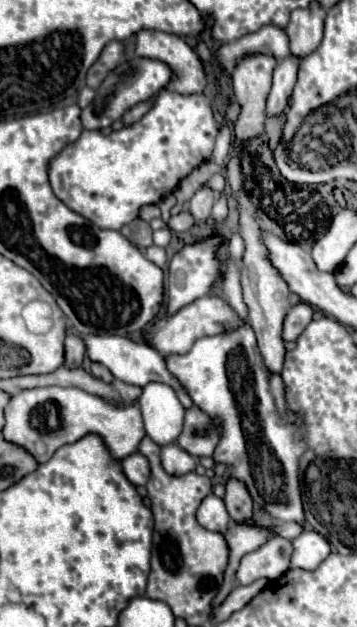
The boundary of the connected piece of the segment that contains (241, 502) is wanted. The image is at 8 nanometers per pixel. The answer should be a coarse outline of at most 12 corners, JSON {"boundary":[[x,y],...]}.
{"boundary":[[226,484],[224,504],[238,524],[250,520],[254,504],[246,486]]}

